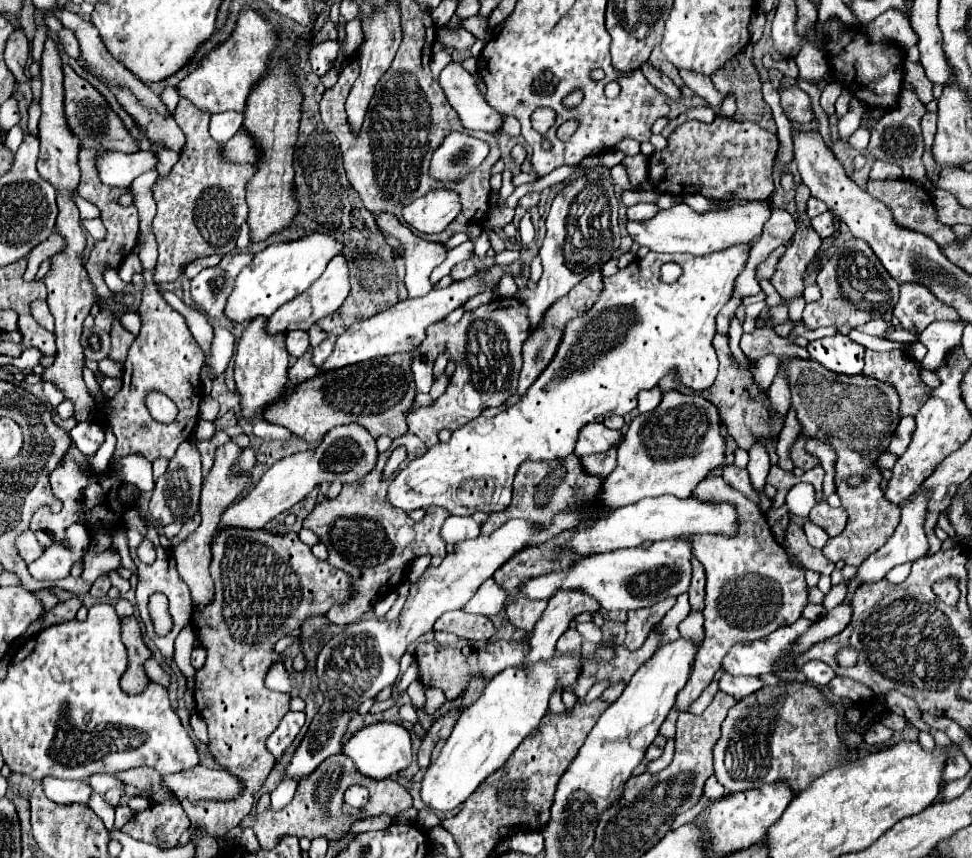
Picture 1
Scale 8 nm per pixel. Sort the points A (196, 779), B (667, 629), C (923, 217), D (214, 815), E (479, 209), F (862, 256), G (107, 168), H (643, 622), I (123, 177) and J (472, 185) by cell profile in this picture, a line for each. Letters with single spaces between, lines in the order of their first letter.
A
B
C
D
E J
F
G I
H

